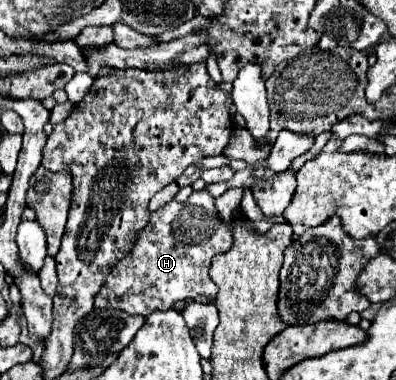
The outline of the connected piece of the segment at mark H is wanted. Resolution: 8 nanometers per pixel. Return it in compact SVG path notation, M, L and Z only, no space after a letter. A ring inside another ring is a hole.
M208 190L192 192L192 196L186 202L170 200L156 212L152 212L148 226L142 230L138 240L134 242L132 252L122 258L122 262L116 264L116 268L108 274L102 290L94 298L96 308L120 308L130 314L142 314L148 316L154 310L170 310L178 300L192 300L196 296L208 296L210 302L214 302L218 288L210 280L210 260L216 254L224 254L230 250L234 238L232 238L232 226L224 224L220 220L220 214L214 206L214 198Z

